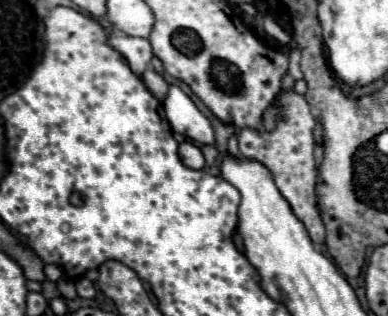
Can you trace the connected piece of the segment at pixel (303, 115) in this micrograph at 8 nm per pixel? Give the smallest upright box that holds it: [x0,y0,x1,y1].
[239,90,325,246]

